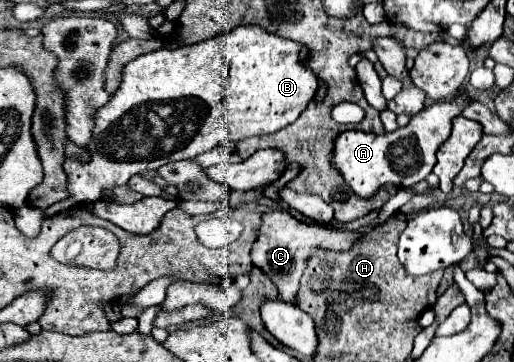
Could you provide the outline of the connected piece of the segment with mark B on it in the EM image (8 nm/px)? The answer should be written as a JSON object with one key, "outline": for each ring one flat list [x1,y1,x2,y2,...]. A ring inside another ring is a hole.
{"outline":[[238,25,234,27,232,31,226,31,226,33,220,33,212,39,206,39,196,44,189,46,182,46,176,49,160,48,155,51,150,51,146,55,140,55,136,59,132,59,128,65,124,65,122,69,122,83,118,87,118,91,112,95,112,99,98,111,96,115,96,127,94,127,94,139,90,143,90,163,80,163,80,161,72,161,72,159,66,159,66,173,68,173,68,179,70,179,70,193,72,197,66,201,66,203,54,203,52,207,48,207,44,211,44,217,52,217,60,211,66,211,68,207,72,205,86,205,86,203,94,203,100,199,102,191,104,189,114,189,114,187,120,187,120,185,126,185,128,179,132,175,138,175,138,173,146,173,146,171,156,171,158,167,166,165,168,161,182,161,182,159,192,159,200,153,206,153,210,151,212,147,220,145,220,143,226,143,226,141,240,141,240,139,246,139,246,137,252,137,252,135,270,135,274,131,280,131,282,127,294,123,298,119,298,115,308,107,308,103,312,101,312,97,316,95,316,89,318,89,318,77,316,73,310,69,308,65,308,57,310,57,310,51,306,49,306,45,298,43,298,41,292,41,292,39,284,39,284,37,278,37,274,33,268,33,266,29,262,29,260,25]]}

